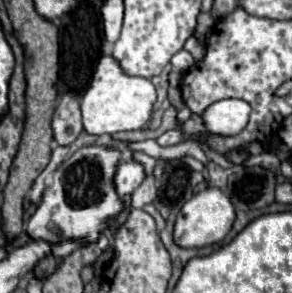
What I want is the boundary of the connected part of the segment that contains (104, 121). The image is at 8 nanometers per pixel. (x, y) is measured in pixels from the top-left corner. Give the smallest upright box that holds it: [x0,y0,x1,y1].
[82,57,156,135]

